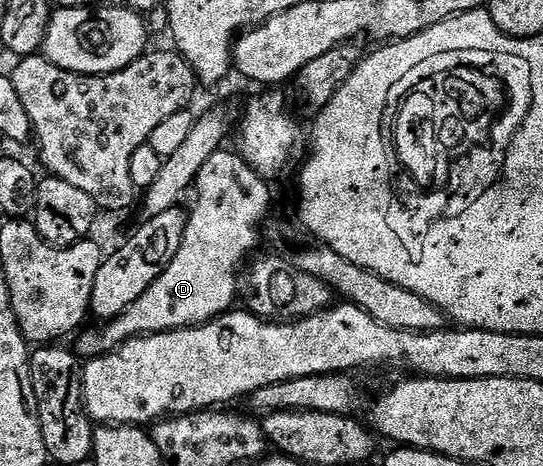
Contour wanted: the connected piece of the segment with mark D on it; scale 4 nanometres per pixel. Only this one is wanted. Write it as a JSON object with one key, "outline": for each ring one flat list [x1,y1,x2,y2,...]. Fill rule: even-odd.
{"outline":[[220,151,211,155,197,175,197,206,188,214,189,222,179,255,171,259,167,271,163,271,163,275,159,275,159,279,155,279,155,283,151,283,151,287,127,307,127,311,104,322,100,326,102,329,86,328,76,338,76,352,85,359,102,357,134,337,170,333,173,329,192,329,230,312,234,308,233,300,239,297,239,274,246,264,245,256,263,241,263,226,273,205,269,185,266,178,259,176,245,162,240,152]]}

